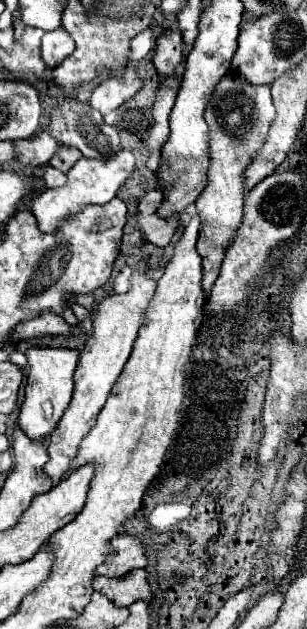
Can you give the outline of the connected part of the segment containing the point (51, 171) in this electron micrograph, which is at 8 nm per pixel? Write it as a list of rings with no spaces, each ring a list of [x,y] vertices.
[[[45,166],[43,178],[45,178],[47,188],[61,188],[61,186],[65,186],[65,182],[67,182],[67,176],[65,176],[63,172],[55,170],[53,166]]]

